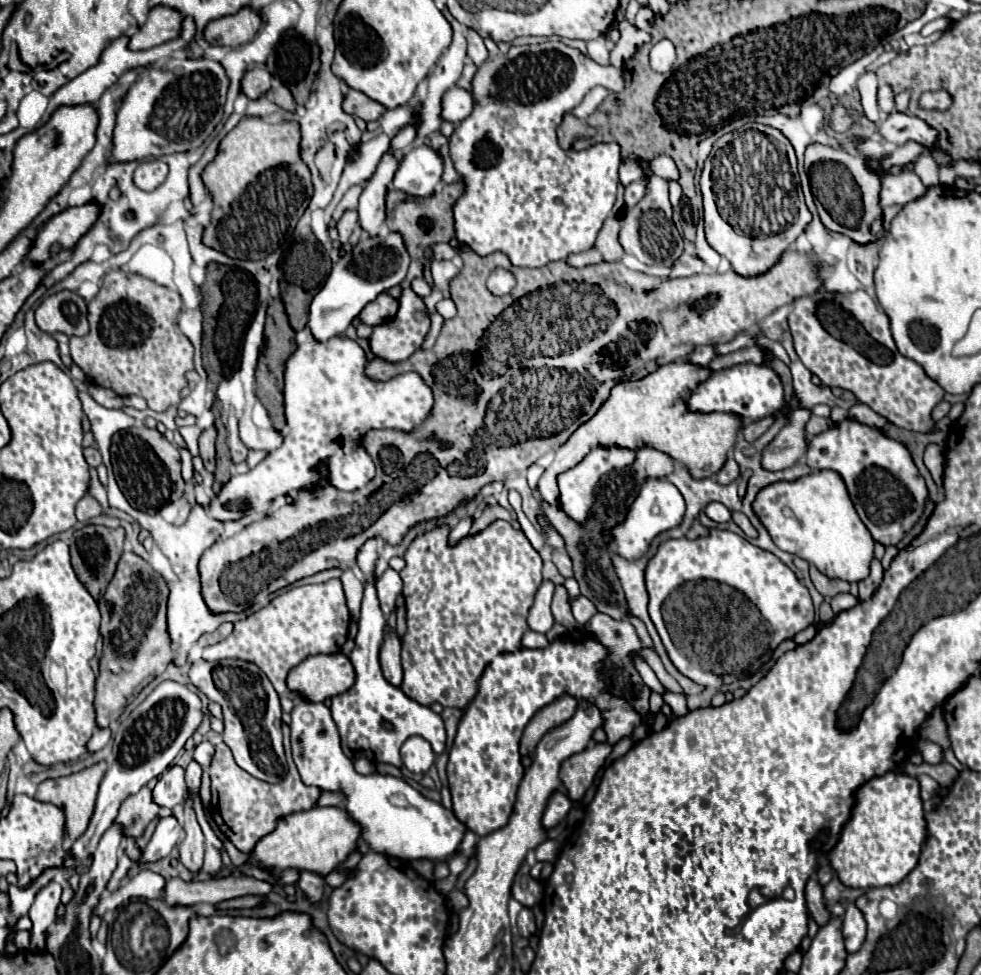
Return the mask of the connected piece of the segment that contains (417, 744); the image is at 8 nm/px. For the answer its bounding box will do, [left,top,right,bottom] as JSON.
[401,735,435,773]

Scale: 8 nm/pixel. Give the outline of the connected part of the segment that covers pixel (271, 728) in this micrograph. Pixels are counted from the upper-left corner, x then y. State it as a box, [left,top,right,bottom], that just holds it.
[189,659,287,783]

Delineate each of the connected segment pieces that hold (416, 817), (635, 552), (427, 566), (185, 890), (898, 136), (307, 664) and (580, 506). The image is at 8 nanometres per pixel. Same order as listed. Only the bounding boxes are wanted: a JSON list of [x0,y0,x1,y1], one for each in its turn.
[[291,703,467,863],[613,479,685,559],[401,521,543,709],[165,877,271,905],[879,113,937,147],[287,655,355,703],[559,447,635,523]]

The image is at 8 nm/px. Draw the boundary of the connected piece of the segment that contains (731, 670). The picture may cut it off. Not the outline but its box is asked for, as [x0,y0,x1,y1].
[645,529,815,689]

